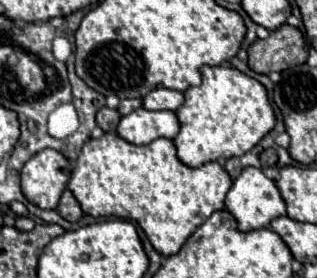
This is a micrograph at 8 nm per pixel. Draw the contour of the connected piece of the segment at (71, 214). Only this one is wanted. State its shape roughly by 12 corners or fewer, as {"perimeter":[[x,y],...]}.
{"perimeter":[[66,189],[58,213],[66,221],[80,221],[82,209]]}

